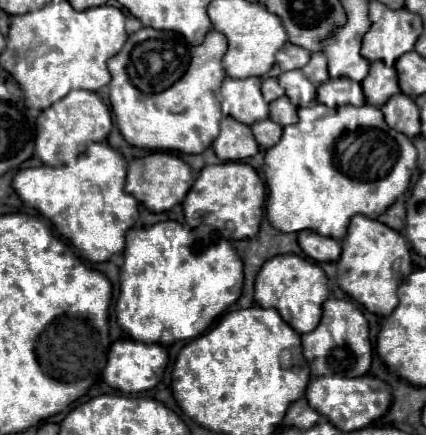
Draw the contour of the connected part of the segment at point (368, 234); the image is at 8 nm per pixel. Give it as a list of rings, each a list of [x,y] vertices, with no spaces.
[[[356,214],[350,220],[348,234],[342,240],[342,256],[338,260],[338,286],[344,292],[348,292],[368,312],[388,316],[398,306],[396,290],[410,272],[410,250],[400,232],[362,214]]]

